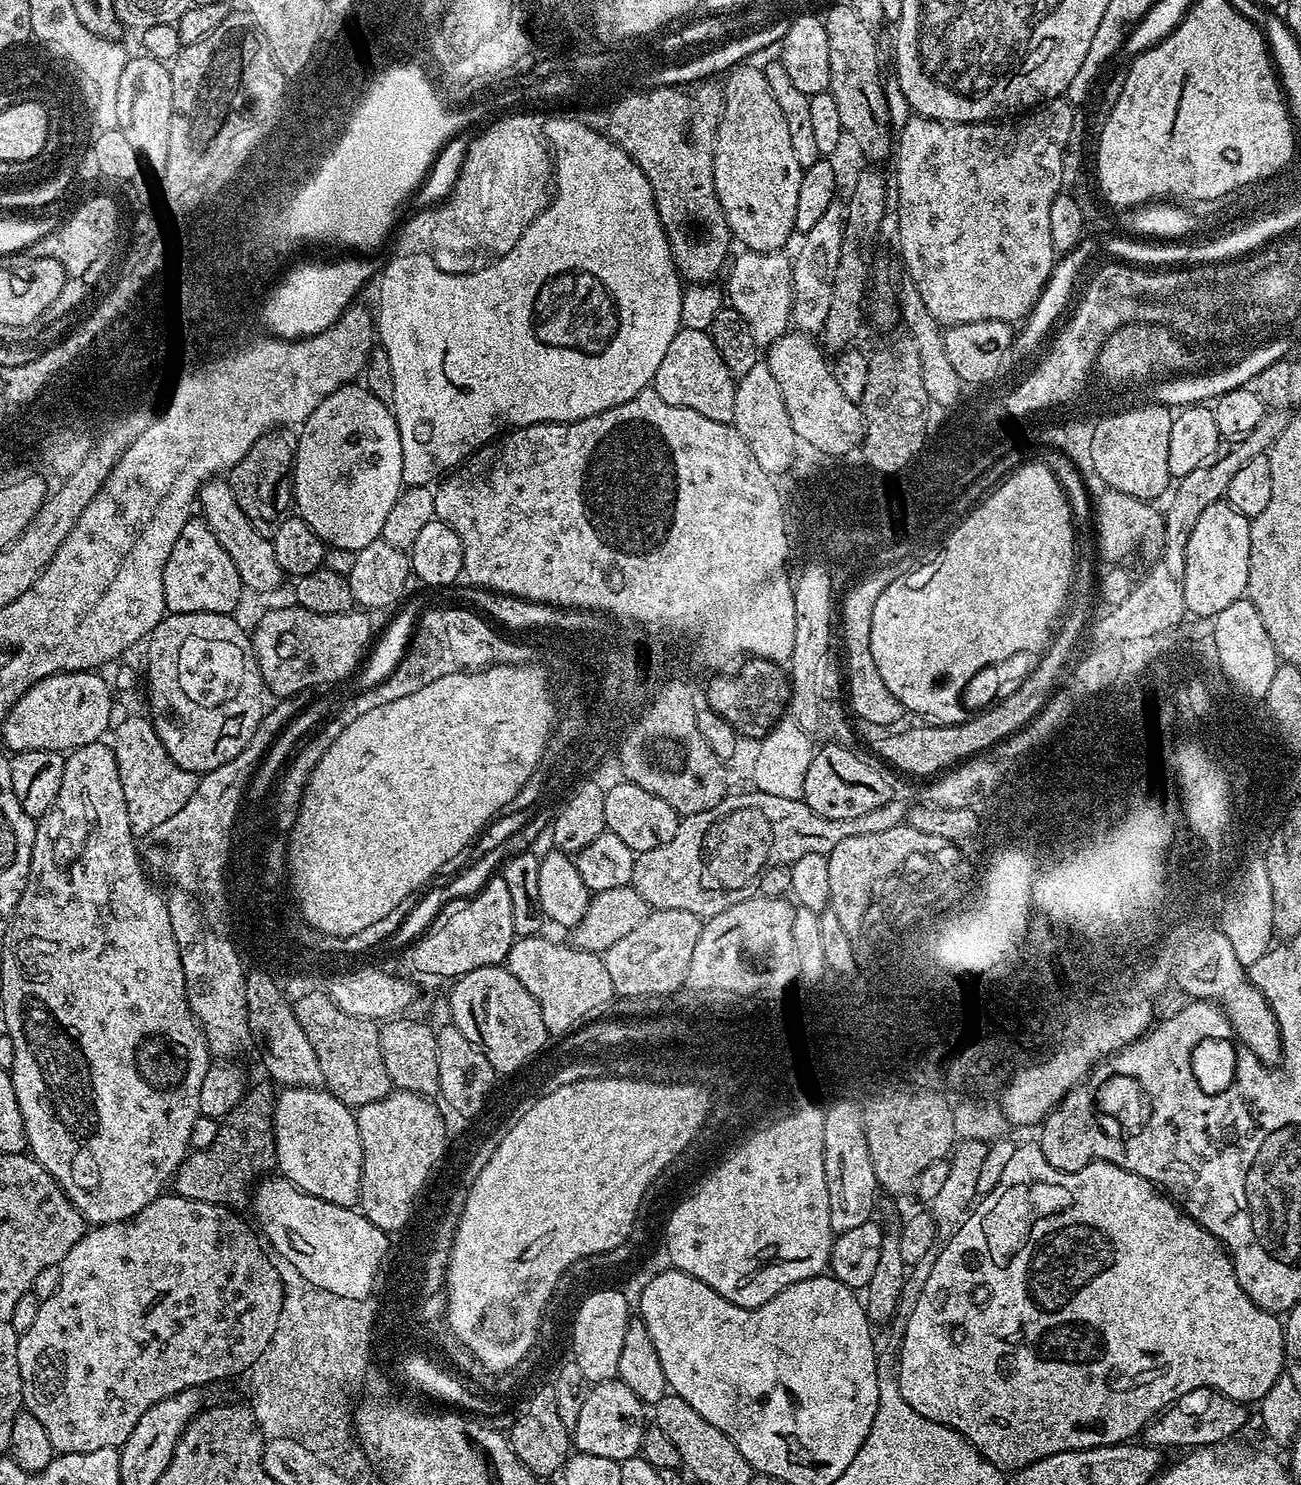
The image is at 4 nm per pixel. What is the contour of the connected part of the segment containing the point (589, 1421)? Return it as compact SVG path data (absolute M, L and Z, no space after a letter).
M618 1378L603 1380L601 1384L593 1384L589 1387L586 1394L586 1403L582 1405L582 1411L578 1414L578 1422L575 1428L571 1429L571 1443L574 1445L576 1452L594 1454L616 1461L628 1460L631 1456L640 1452L640 1443L644 1440L644 1429L646 1427L644 1412L646 1412L646 1405L636 1397L634 1390L630 1390L630 1386L626 1386Z

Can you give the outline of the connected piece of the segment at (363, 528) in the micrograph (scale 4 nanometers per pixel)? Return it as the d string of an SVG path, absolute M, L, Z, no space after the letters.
M349 382L326 397L299 432L294 504L300 519L320 535L325 545L345 548L348 554L360 552L380 539L382 522L386 522L390 506L405 487L402 438L391 407L359 383Z

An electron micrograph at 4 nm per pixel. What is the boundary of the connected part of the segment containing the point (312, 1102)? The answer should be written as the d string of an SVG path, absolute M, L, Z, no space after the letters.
M289 1088L275 1097L276 1113L272 1116L272 1129L276 1135L275 1167L283 1179L314 1198L334 1202L334 1206L351 1208L359 1201L362 1182L362 1142L358 1138L356 1113L343 1104L334 1093L319 1088Z

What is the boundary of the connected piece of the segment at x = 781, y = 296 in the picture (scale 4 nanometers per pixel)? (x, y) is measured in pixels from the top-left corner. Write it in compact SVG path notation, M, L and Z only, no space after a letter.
M744 250L741 253L727 269L726 300L734 310L738 310L738 314L742 314L742 318L746 318L746 326L750 326L756 345L770 346L789 331L792 324L792 260L784 257L783 251Z

